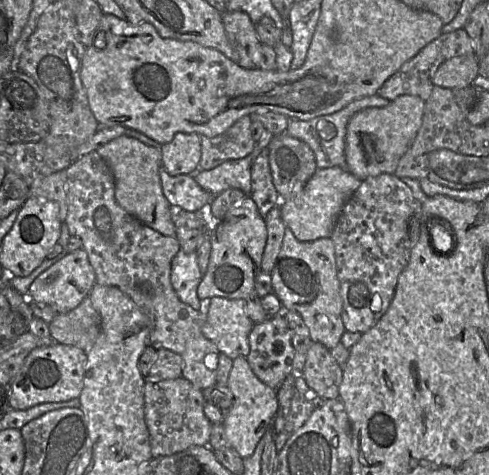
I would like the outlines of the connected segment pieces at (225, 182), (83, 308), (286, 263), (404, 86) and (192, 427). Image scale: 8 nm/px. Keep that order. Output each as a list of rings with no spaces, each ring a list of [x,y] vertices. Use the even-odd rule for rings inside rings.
[[[255,149],[250,155],[236,160],[225,161],[211,170],[197,170],[194,180],[212,196],[228,188],[236,188],[246,195],[251,190],[251,168],[261,150]]]
[[[88,296],[72,310],[57,313],[49,323],[54,342],[88,350],[96,341],[101,328],[101,317]]]
[[[286,227],[283,243],[270,273],[272,292],[279,298],[283,310],[296,311],[309,330],[312,342],[334,348],[345,332],[341,318],[342,298],[337,277],[334,244],[330,237],[314,241],[299,241]]]
[[[463,28],[442,33],[438,38],[421,49],[413,58],[405,62],[396,73],[390,76],[380,87],[377,95],[389,101],[393,101],[401,95],[414,95],[426,102],[434,88],[433,76],[438,67],[453,57],[473,53],[472,41]]]
[[[183,377],[166,380],[145,378],[144,401],[152,458],[174,455],[191,446],[208,446],[212,424],[203,411],[202,390],[190,381]]]

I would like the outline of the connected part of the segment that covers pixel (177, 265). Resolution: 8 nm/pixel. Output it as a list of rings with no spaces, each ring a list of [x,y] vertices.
[[[179,249],[171,261],[170,281],[179,299],[196,310],[200,309],[201,305],[200,299],[197,296],[197,288],[202,276],[196,252],[186,253]]]

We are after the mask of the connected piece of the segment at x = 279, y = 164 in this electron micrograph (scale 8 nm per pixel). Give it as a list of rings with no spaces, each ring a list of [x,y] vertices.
[[[287,133],[272,136],[267,152],[273,184],[281,199],[298,193],[318,169],[311,148]]]

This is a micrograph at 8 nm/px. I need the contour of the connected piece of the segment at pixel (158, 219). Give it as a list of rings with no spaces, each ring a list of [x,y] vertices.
[[[124,134],[100,146],[96,151],[112,171],[117,203],[150,228],[165,236],[174,237],[173,207],[163,194],[159,176],[162,168],[160,149]]]

